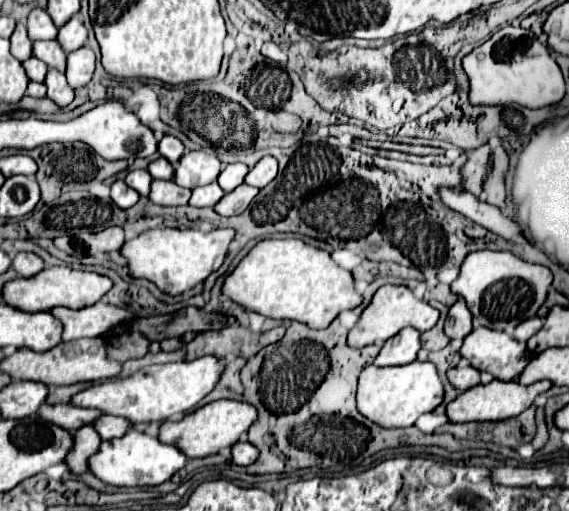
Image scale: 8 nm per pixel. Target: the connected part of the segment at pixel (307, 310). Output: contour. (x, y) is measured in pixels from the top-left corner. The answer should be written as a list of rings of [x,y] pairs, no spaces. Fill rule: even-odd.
[[[260,240],[224,278],[222,294],[244,310],[268,318],[284,318],[306,324],[312,330],[326,328],[342,310],[362,304],[356,294],[352,274],[332,262],[326,250],[304,244],[302,240]]]

